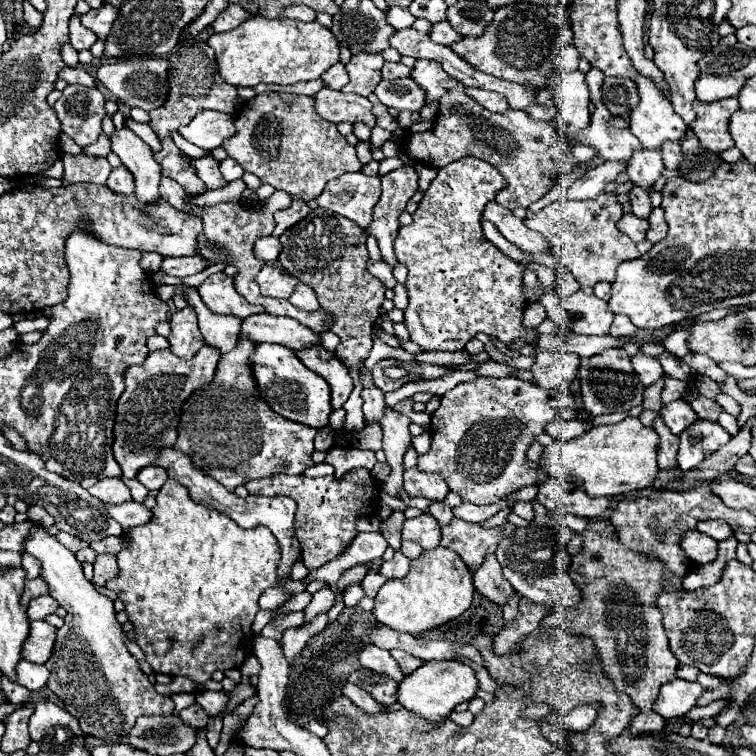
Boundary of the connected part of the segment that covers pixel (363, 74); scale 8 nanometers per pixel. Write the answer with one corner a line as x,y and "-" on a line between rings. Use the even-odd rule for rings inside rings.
354,55
348,65
346,65
346,71
348,71
348,77
350,77
350,83
342,89
344,93
358,93
362,97
368,97
376,85
380,83
380,69
384,65
384,59
382,55

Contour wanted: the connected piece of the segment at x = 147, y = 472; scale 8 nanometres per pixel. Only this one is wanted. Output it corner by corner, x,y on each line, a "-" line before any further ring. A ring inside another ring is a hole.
148,465
148,467
144,467
144,469
140,469
140,471
138,471
136,479
138,479
146,489
150,489
150,491
152,491
152,489
160,489
160,487
164,485
164,481
168,479
168,475
166,475
166,471
164,471
164,469

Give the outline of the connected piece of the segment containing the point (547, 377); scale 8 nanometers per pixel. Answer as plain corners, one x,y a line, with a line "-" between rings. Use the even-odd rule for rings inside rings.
540,351
536,355
532,371
532,383
536,383
542,389
554,389
554,391
570,391
572,381
578,375
580,357
576,355
548,355

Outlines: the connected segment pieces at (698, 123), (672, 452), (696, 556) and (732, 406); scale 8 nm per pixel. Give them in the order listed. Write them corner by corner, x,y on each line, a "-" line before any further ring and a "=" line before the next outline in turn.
720,99
714,103
694,101
694,111
698,119
692,123
700,145
712,153
720,153
734,145
734,139
728,131
730,115
738,111
738,99
=
658,415
654,419
652,429
658,433
660,443
658,443
658,467
660,469
674,469
676,463
676,447
678,447
678,437
672,435
672,431
668,431
668,427
664,427
662,417
=
690,531
688,535
684,535
680,545
686,551
686,555
698,565
712,563
716,559
718,543
714,539
708,539
708,535
700,535
700,531
=
718,395
718,397
716,397
716,403
718,403
726,413
730,413
730,415
734,415
734,417
738,417
738,415
740,415
740,405
738,405
732,397

